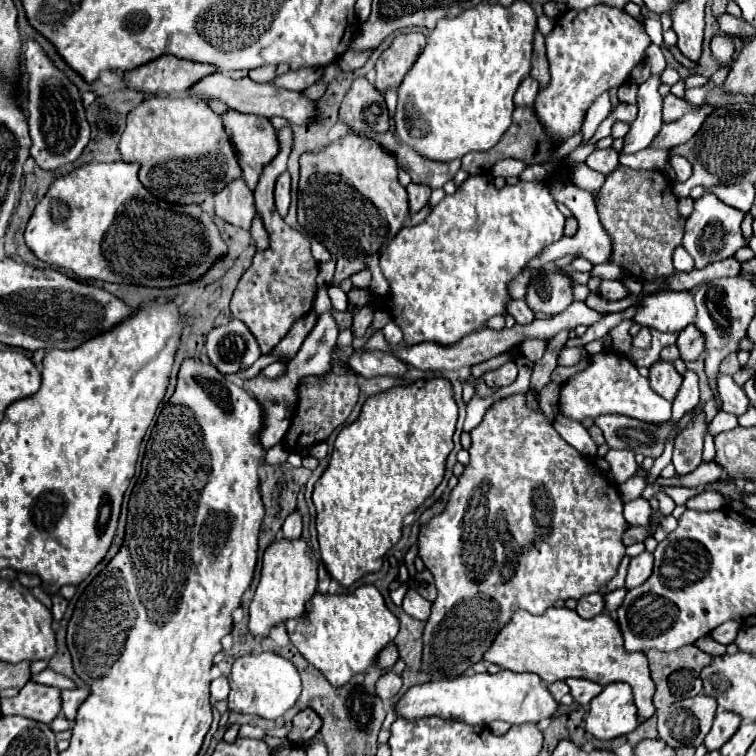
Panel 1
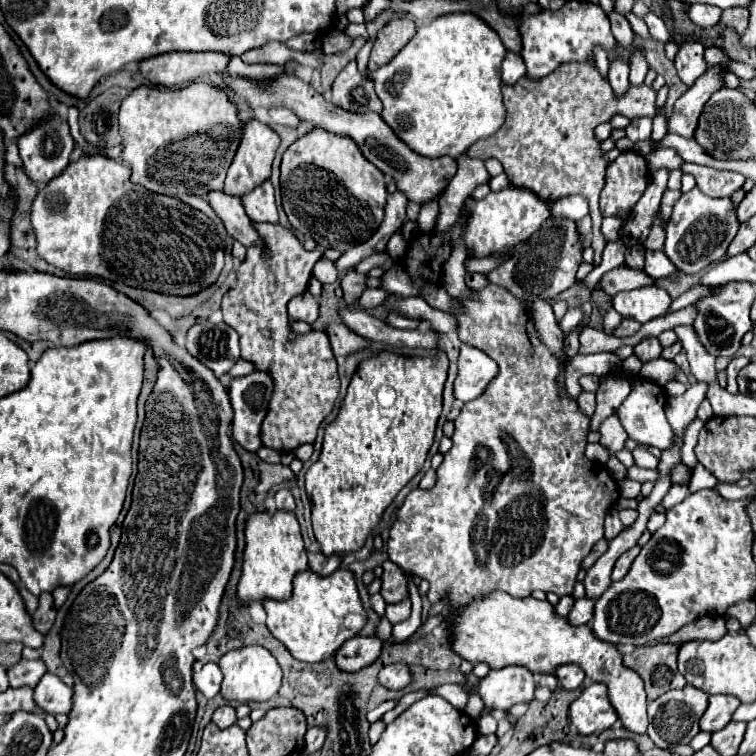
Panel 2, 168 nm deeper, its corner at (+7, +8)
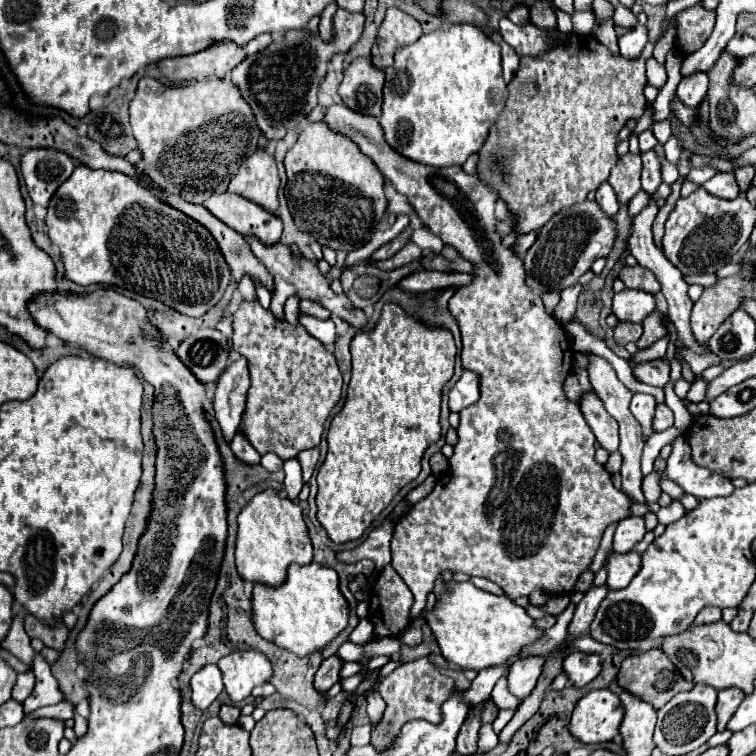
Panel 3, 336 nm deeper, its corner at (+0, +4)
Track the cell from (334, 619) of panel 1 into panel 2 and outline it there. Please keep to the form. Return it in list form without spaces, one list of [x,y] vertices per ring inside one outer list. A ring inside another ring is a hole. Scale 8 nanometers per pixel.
[[[339,568],[331,576],[319,576],[311,570],[299,572],[293,580],[293,596],[283,602],[265,600],[263,608],[271,634],[281,640],[297,660],[309,664],[333,658],[337,648],[357,636],[369,620],[355,584],[355,574],[347,568]]]

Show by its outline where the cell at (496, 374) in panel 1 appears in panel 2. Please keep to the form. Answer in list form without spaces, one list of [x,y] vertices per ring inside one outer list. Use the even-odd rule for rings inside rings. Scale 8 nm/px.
[[[461,344],[459,376],[455,380],[455,398],[469,402],[485,392],[485,386],[497,376],[497,364],[475,346]]]

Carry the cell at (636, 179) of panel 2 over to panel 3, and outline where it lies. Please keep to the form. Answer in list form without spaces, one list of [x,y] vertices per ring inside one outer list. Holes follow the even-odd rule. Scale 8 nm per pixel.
[[[626,154],[618,160],[618,164],[610,172],[610,186],[618,194],[618,202],[624,206],[632,200],[632,196],[640,190],[640,174],[642,174],[642,160],[638,154]]]

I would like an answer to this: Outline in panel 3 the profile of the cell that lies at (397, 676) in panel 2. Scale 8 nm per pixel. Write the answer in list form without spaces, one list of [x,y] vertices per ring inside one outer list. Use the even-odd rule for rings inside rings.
[[[428,658],[404,662],[378,684],[378,692],[386,702],[386,710],[382,718],[376,724],[372,724],[370,744],[376,750],[384,750],[384,746],[392,746],[392,742],[396,740],[396,734],[400,734],[400,728],[410,720],[422,718],[432,724],[440,722],[440,706],[450,698],[454,688],[456,688],[454,680],[446,674],[440,674],[438,668]]]

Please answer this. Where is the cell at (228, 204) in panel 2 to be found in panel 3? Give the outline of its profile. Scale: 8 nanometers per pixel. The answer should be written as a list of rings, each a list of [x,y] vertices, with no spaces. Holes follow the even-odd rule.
[[[246,238],[248,240],[248,244],[250,244],[250,248],[252,248],[252,252],[256,254],[256,258],[268,268],[268,272],[274,276],[274,286],[276,286],[276,290],[274,290],[274,296],[272,296],[270,309],[274,312],[274,316],[276,316],[279,320],[284,320],[285,315],[283,311],[284,302],[286,302],[286,298],[288,296],[300,296],[300,298],[312,298],[312,300],[318,300],[324,308],[328,308],[330,312],[332,312],[332,318],[336,318],[336,320],[344,320],[344,322],[348,322],[348,324],[352,324],[352,326],[356,326],[356,328],[360,328],[360,326],[364,326],[366,324],[366,316],[364,316],[364,312],[360,310],[360,308],[354,308],[352,304],[350,304],[350,300],[348,300],[348,296],[346,294],[334,294],[332,292],[332,288],[330,288],[330,282],[326,280],[326,276],[318,270],[318,266],[314,266],[312,262],[308,262],[304,256],[298,260],[296,256],[294,256],[294,252],[288,248],[288,246],[284,246],[284,244],[274,244],[274,246],[260,246],[260,240],[256,240],[256,238]]]

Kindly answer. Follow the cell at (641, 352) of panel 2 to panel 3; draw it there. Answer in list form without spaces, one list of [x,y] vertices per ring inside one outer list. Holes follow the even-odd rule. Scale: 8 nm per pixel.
[[[654,310],[648,318],[644,318],[642,326],[644,326],[644,334],[642,334],[642,338],[636,342],[638,348],[648,348],[650,344],[654,344],[654,342],[660,340],[662,336],[666,336],[664,316],[662,316],[658,310]]]

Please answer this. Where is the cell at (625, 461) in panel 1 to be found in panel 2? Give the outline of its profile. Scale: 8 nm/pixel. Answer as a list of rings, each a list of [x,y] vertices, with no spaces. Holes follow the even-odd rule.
[[[615,414],[609,416],[601,424],[599,432],[601,432],[601,446],[605,446],[611,456],[615,456],[618,451],[624,448],[625,442],[628,439],[628,434]]]

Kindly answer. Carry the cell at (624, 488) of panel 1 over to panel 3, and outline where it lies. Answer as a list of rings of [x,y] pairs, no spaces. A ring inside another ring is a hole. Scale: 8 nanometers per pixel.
[[[664,478],[660,480],[660,486],[662,486],[662,492],[666,492],[668,496],[672,496],[674,500],[680,500],[684,496],[684,490],[680,490],[680,486],[676,486],[676,482]]]

